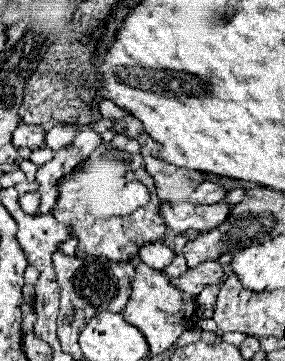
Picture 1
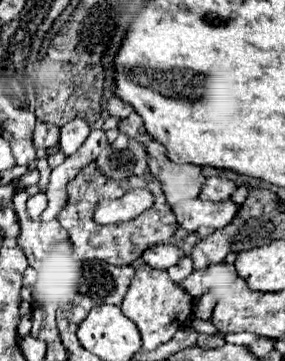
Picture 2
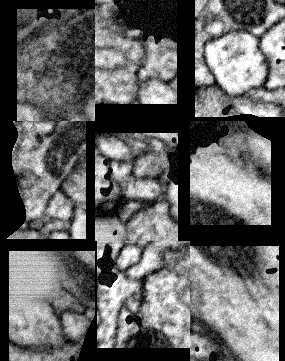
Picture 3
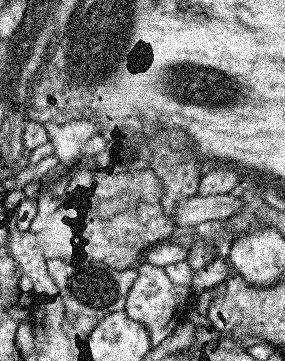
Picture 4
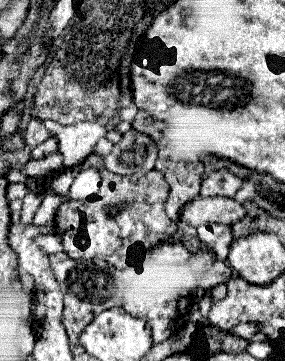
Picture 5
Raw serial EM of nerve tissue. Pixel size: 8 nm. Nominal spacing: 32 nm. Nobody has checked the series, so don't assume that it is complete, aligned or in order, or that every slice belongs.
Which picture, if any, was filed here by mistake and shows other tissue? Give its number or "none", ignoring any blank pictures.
none

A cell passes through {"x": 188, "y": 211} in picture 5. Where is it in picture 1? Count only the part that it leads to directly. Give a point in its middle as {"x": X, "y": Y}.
{"x": 181, "y": 217}

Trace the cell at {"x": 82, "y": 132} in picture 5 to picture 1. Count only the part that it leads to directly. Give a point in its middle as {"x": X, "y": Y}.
{"x": 62, "y": 135}

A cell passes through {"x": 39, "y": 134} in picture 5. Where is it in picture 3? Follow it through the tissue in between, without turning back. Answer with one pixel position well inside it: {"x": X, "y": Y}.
{"x": 59, "y": 206}

